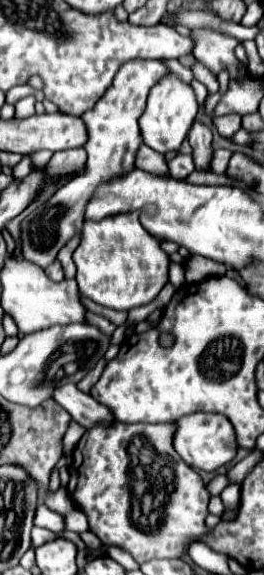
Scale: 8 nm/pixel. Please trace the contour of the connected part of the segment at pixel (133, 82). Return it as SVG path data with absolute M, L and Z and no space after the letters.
M133 59L129 63L123 63L121 71L115 75L111 87L105 91L105 97L99 99L97 107L81 115L89 131L89 141L85 145L87 163L79 175L71 177L69 183L65 183L43 207L29 213L25 217L25 223L21 223L21 241L23 241L21 251L27 261L39 267L47 267L49 263L53 263L57 257L57 251L73 235L81 233L83 223L85 223L85 207L91 201L97 187L109 183L111 179L119 175L125 175L125 171L129 173L135 169L135 157L143 143L139 117L145 111L149 89L165 73L169 71L161 61Z

